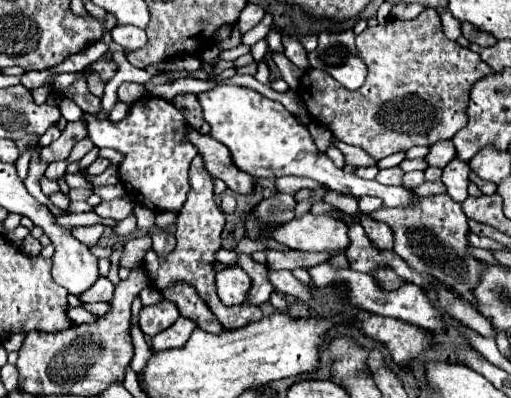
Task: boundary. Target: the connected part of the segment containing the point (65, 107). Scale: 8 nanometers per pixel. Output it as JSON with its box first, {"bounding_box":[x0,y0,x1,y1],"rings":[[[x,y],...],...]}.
{"bounding_box":[59,97,83,121],"rings":[[[63,97],[61,103],[59,103],[59,109],[61,109],[61,115],[67,119],[67,121],[77,121],[83,117],[83,111],[77,103],[73,103],[69,97]]]}

